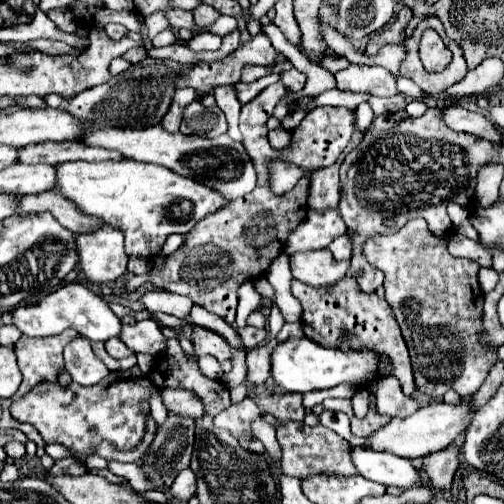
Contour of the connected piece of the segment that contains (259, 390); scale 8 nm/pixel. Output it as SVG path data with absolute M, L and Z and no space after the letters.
M255 385L255 393L257 393L257 405L261 407L261 411L271 413L279 421L303 421L305 407L303 407L301 393L269 395L269 393L265 393L263 385Z

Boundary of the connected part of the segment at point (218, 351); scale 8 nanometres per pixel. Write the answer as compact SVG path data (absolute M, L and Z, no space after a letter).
M193 325L191 341L193 341L195 351L197 351L199 357L201 355L213 355L217 361L223 361L223 359L229 359L231 357L229 343L221 335L217 335L215 331L211 331L211 329Z

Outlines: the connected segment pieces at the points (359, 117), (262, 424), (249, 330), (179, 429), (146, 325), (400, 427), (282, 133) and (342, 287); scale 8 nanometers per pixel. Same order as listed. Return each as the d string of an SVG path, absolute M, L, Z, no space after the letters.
M363 102L358 105L357 109L355 110L356 114L356 122L359 130L364 133L370 126L374 113L369 105L368 102Z
M257 417L253 423L251 423L251 429L253 429L253 435L257 439L261 439L261 443L265 445L265 449L269 451L269 457L271 461L277 465L279 463L279 457L281 457L281 447L275 439L275 427L269 425L263 417Z
M235 325L235 329L239 331L245 349L253 349L253 347L257 347L257 345L261 345L261 343L267 341L267 329L265 329L265 327L257 329L257 327L249 327L249 325L247 325L245 329L239 329L239 327Z
M169 413L165 423L157 429L157 435L155 435L151 447L147 449L145 457L141 459L141 469L143 469L145 477L155 485L155 489L169 489L173 485L177 473L189 467L191 453L193 453L193 441L195 441L195 419Z
M155 319L137 321L133 327L123 325L119 339L133 349L135 353L149 353L149 355L163 355L167 349L167 339L161 331L161 325Z
M443 401L429 403L427 407L421 407L417 413L413 413L405 419L393 417L387 425L383 425L381 429L377 429L375 433L371 433L367 437L365 447L375 449L375 451L393 453L393 455L399 455L405 459L419 459L433 451L445 449L469 427L469 423L471 423L471 409L467 407L467 403L461 403L461 405L449 405Z
M277 127L277 129L269 131L269 143L271 143L273 147L283 149L285 145L289 145L289 131L285 131L283 127Z
M343 277L341 281L329 287L309 287L293 279L291 293L303 305L303 331L309 339L317 341L319 345L337 347L337 349L367 349L369 347L375 353L391 359L393 375L401 381L401 387L405 393L411 395L415 391L407 345L401 337L393 311L385 299L363 293L353 277Z

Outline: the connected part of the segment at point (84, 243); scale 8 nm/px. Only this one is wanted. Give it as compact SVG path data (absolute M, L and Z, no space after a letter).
M103 225L91 233L79 233L77 243L77 267L95 283L107 283L119 279L127 271L127 257L123 251L123 237L119 229Z

